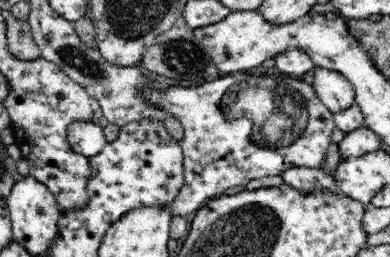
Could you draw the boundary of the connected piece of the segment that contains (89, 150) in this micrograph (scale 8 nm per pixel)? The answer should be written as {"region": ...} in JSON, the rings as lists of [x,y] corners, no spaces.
{"region":[[[75,122],[67,128],[69,143],[75,153],[88,158],[101,153],[106,140],[103,128],[93,122]]]}

